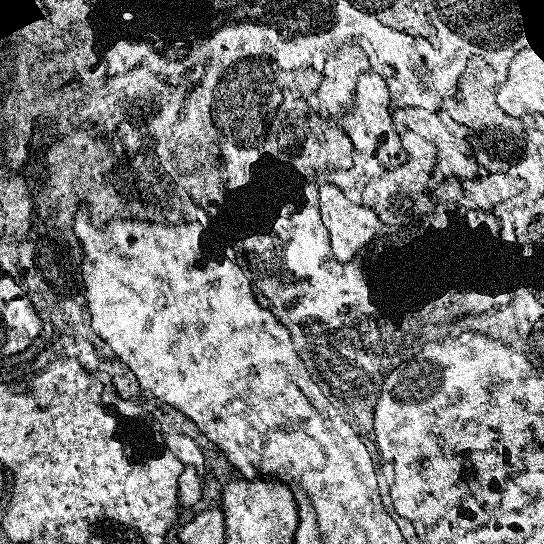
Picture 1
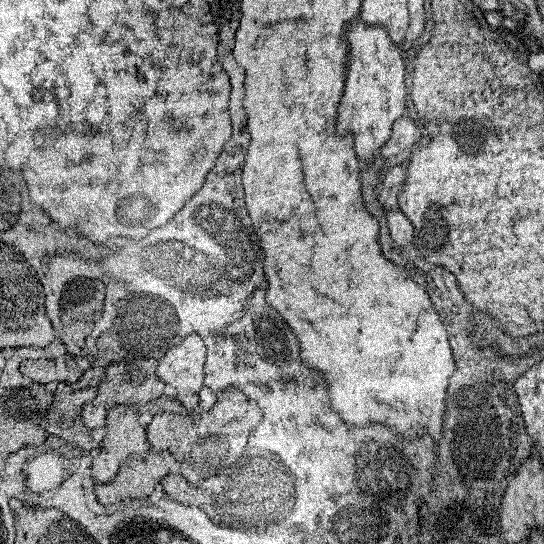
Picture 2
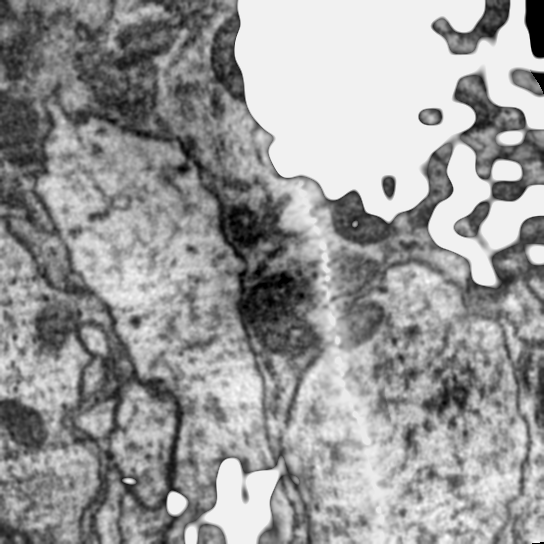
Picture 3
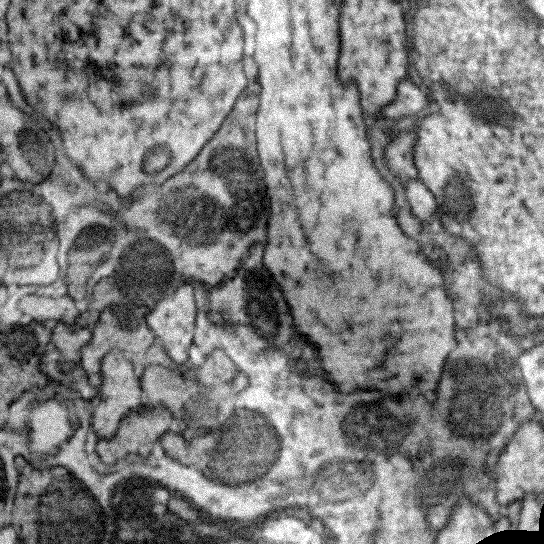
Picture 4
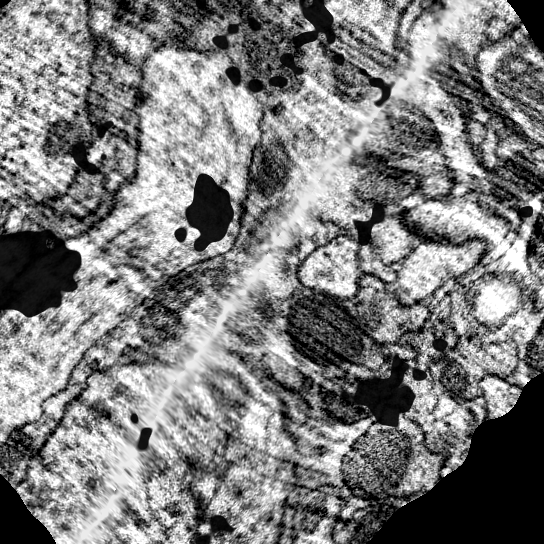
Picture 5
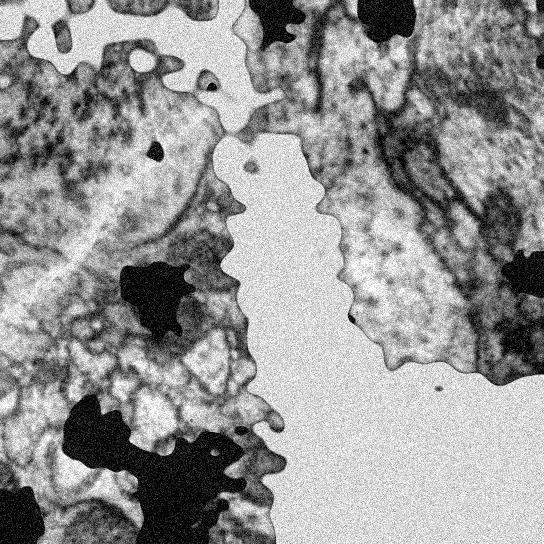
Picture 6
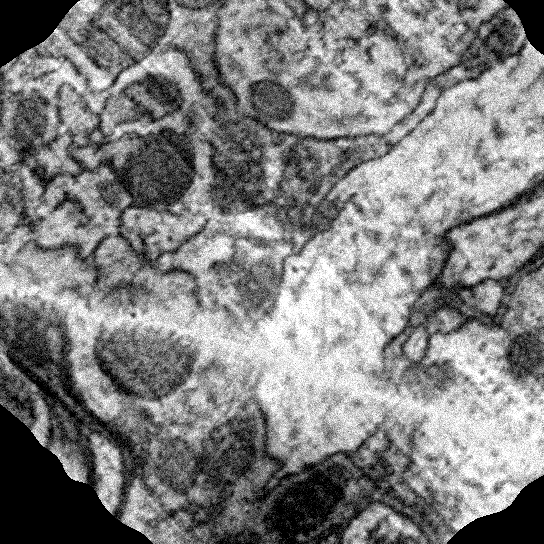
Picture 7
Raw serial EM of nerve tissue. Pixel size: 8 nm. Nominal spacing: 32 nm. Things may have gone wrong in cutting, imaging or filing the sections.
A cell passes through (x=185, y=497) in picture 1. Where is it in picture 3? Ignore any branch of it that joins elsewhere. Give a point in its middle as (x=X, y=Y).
(x=94, y=375)

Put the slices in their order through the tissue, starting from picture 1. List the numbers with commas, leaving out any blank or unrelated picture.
1, 3, 7, 2, 4, 6, 5

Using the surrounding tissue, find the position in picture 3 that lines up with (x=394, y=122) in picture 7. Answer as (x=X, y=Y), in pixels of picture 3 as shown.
(x=290, y=453)

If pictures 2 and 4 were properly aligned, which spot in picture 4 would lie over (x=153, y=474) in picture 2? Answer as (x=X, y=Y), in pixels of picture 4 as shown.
(x=152, y=433)

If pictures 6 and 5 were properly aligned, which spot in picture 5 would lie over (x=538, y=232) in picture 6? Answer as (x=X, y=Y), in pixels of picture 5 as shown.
(x=50, y=102)

